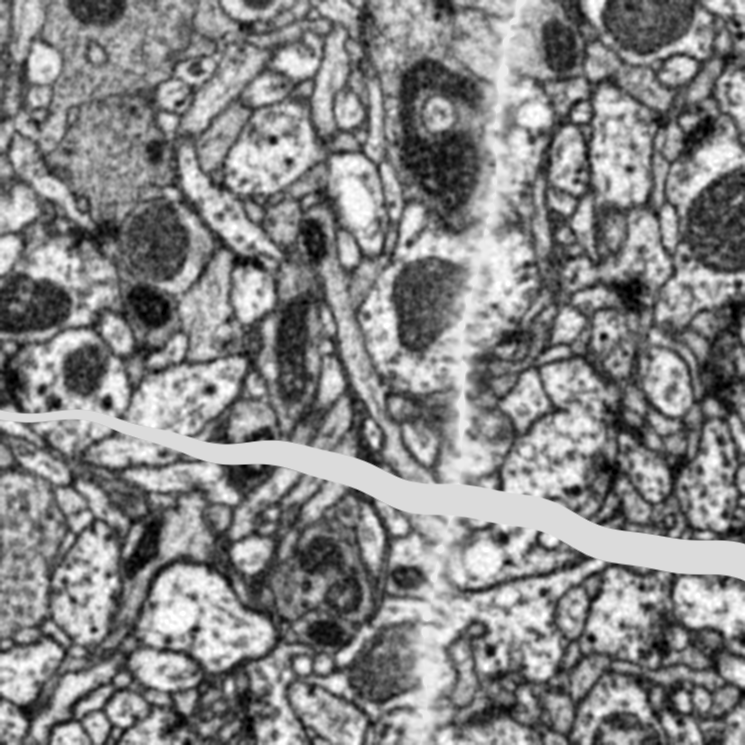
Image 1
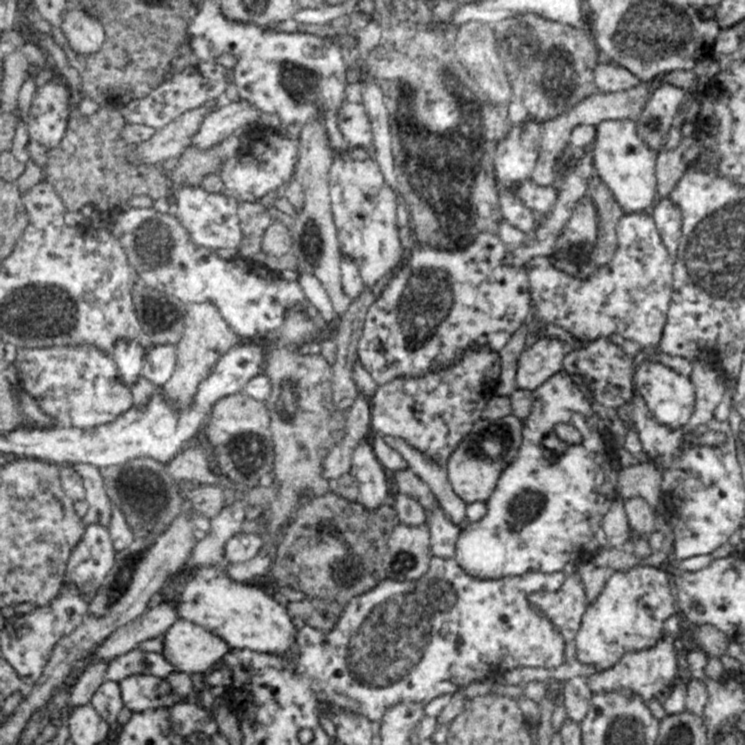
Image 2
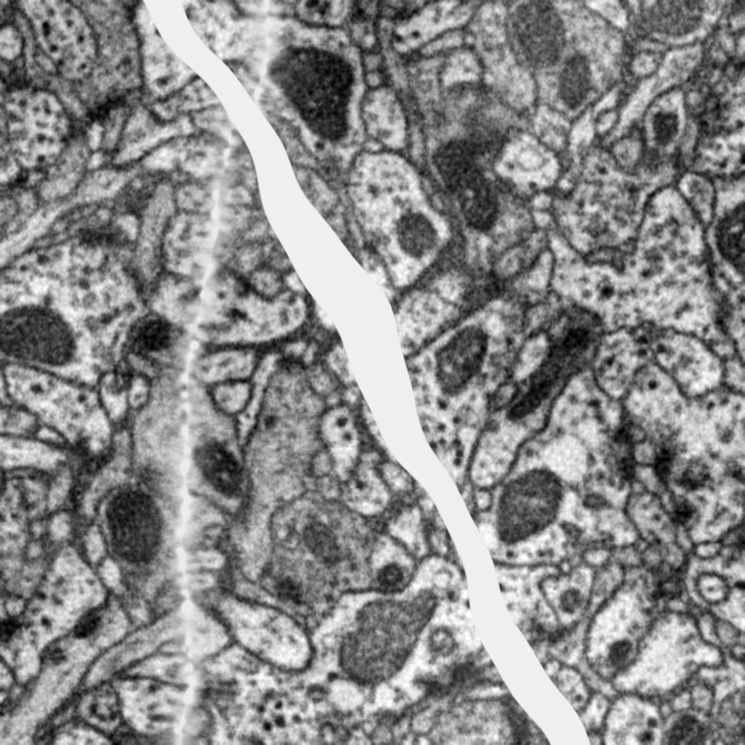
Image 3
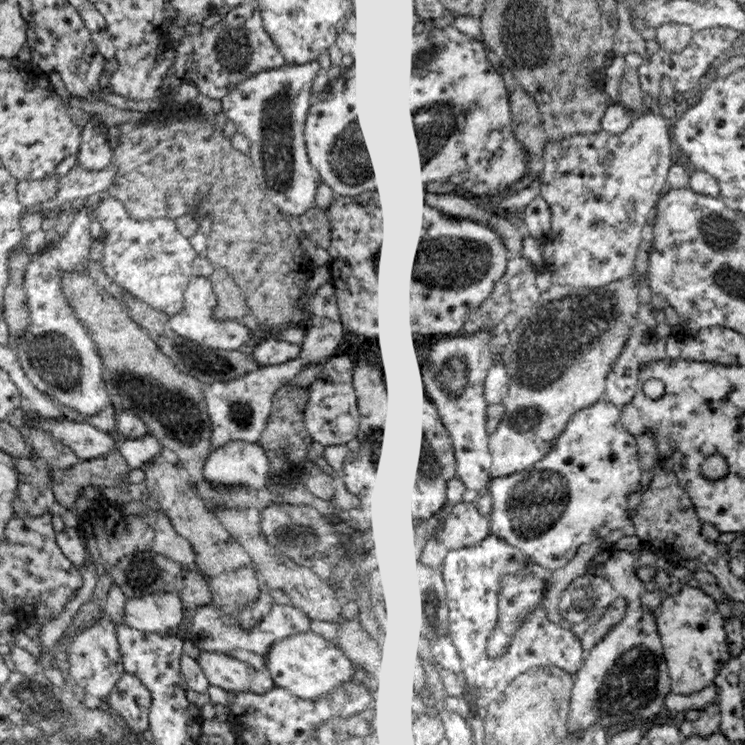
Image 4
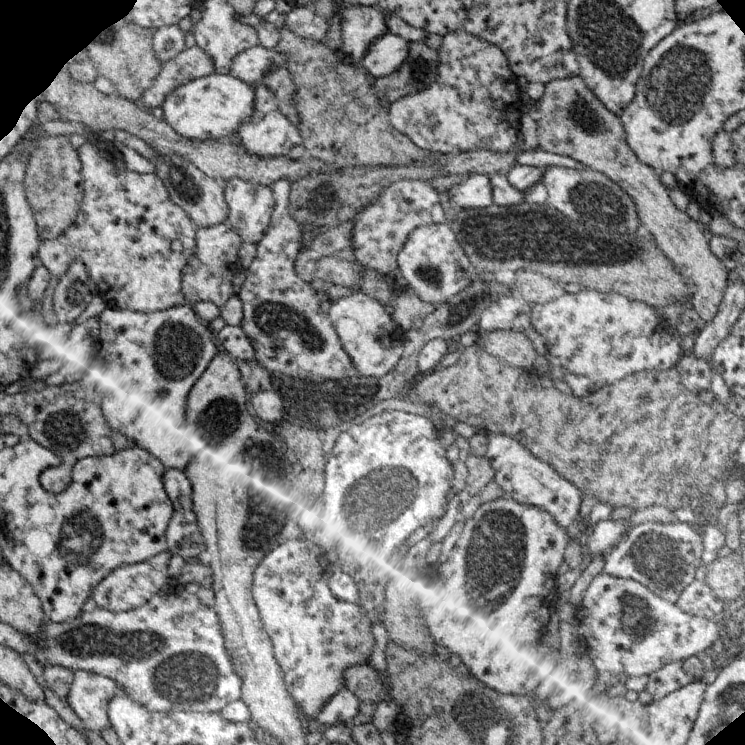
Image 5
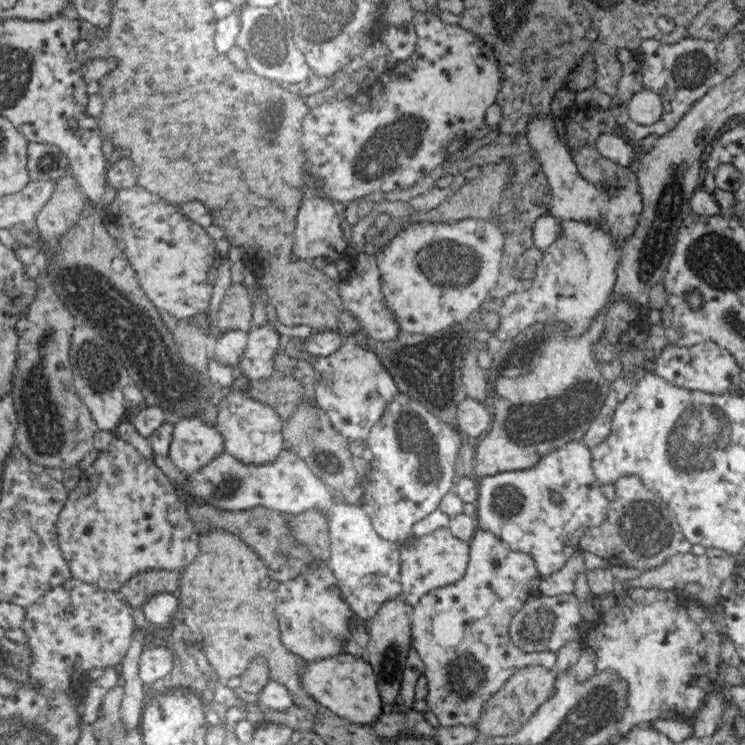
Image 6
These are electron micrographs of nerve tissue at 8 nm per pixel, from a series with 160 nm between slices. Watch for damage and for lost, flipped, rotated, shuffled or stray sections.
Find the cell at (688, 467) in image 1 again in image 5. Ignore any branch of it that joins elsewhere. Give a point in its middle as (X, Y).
(114, 511)

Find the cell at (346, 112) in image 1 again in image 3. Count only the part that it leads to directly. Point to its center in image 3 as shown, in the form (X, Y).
(386, 120)

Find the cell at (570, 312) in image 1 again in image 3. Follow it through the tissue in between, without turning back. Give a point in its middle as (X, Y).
(536, 353)

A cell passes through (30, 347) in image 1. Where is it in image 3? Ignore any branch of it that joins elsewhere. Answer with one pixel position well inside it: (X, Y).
(76, 412)

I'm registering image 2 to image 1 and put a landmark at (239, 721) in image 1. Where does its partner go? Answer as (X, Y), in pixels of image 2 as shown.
(242, 704)

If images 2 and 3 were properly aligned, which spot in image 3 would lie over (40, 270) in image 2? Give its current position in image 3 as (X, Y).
(23, 285)

